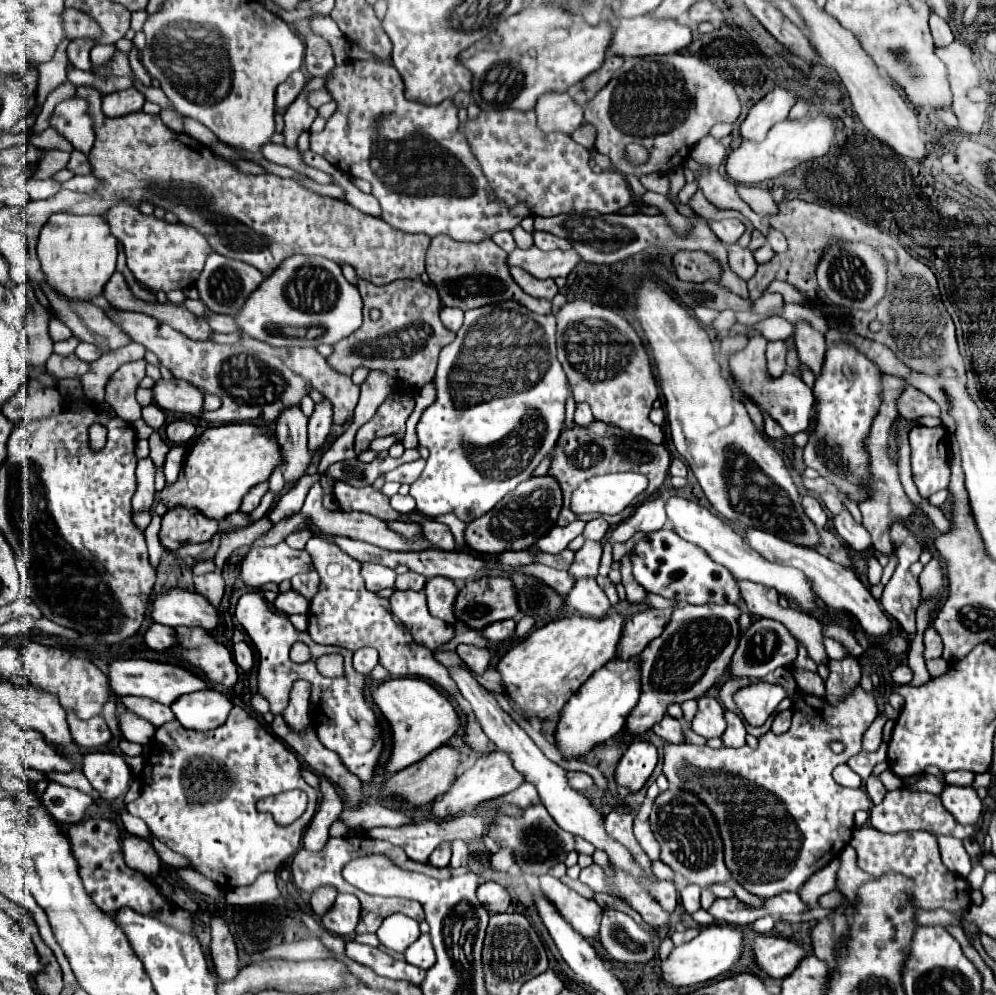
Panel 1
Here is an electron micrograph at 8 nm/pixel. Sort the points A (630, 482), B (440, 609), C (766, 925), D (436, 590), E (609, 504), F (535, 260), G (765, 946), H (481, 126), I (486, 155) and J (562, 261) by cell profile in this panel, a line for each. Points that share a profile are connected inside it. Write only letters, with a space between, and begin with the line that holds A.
A E
B D
C
F J
G
H I

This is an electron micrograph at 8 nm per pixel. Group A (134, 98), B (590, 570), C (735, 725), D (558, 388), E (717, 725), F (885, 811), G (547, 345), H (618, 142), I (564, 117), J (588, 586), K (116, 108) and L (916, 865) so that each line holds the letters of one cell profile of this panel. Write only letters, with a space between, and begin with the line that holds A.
A K
B
C
D G
E
F
H
I
J
L

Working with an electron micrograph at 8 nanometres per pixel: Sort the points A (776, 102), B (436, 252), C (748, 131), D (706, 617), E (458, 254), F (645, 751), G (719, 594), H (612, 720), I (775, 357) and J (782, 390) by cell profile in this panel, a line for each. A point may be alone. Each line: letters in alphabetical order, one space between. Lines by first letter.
A C
B E
D
F
G
H
I
J

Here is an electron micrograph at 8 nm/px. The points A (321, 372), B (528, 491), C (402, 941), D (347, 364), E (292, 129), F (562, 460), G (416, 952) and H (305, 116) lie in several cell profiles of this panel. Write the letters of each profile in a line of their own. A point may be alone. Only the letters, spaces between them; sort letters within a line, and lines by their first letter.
A
B
C
D
E H
F
G

